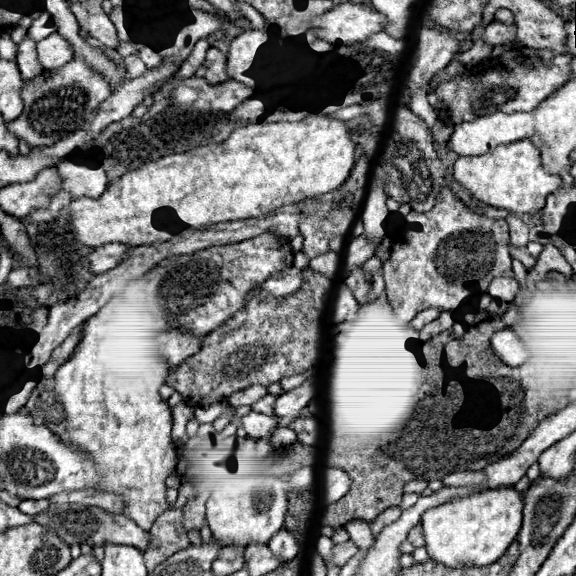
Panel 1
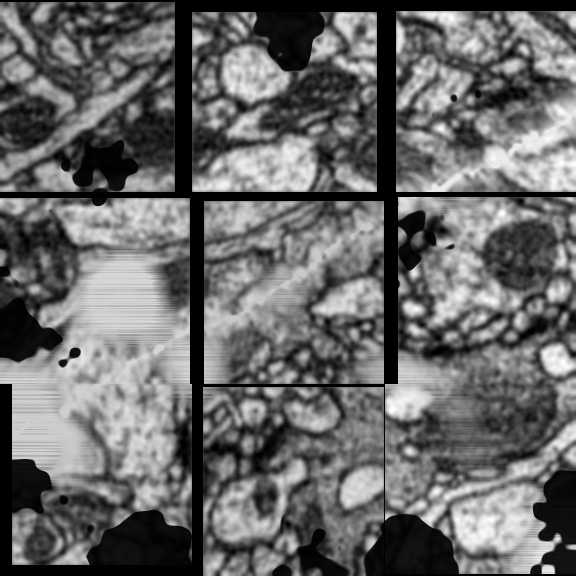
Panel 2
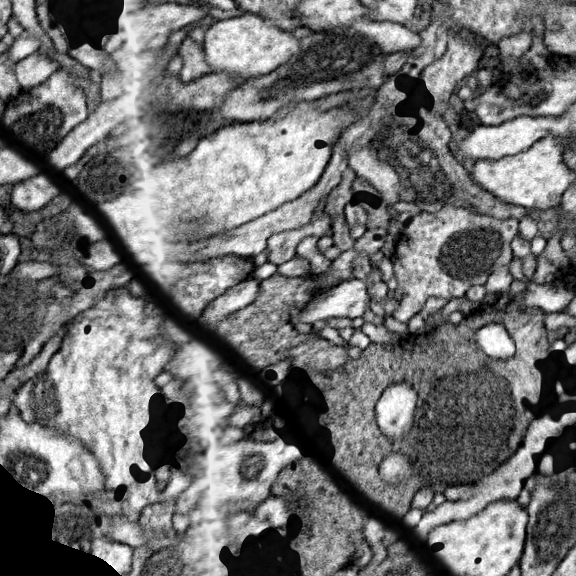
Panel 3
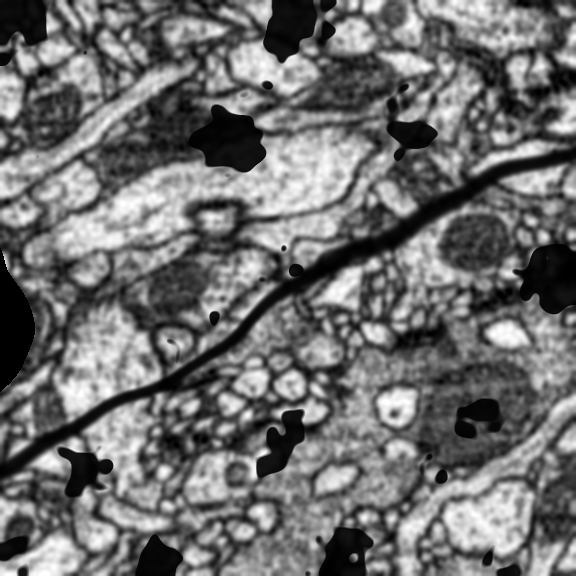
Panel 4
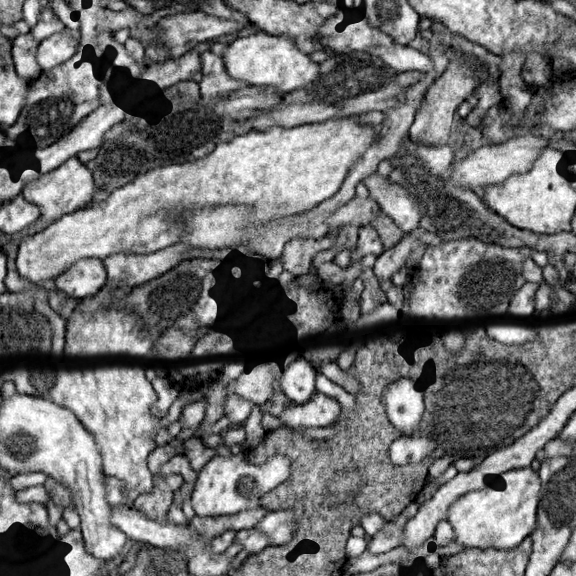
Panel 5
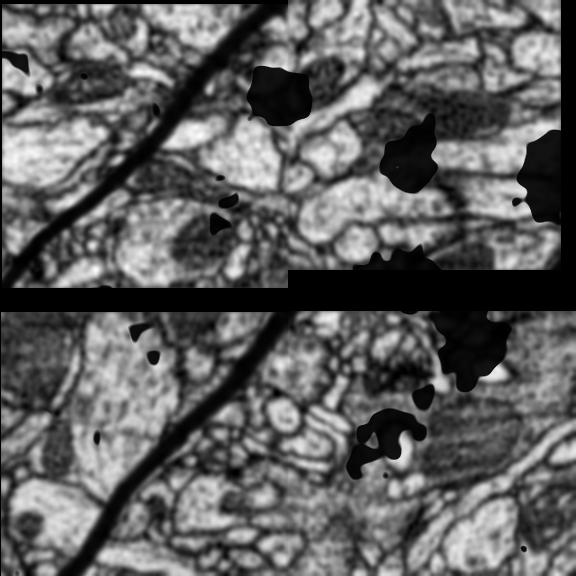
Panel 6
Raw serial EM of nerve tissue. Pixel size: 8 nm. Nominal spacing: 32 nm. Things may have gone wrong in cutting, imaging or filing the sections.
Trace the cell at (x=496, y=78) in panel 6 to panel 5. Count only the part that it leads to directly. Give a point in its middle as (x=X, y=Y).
(x=216, y=84)

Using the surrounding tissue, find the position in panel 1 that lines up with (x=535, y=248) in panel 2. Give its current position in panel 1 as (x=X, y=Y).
(x=477, y=252)

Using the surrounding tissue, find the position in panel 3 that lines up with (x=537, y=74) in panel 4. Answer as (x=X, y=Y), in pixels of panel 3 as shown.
(x=533, y=59)

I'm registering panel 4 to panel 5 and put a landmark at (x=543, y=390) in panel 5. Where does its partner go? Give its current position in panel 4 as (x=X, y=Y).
(x=537, y=395)

